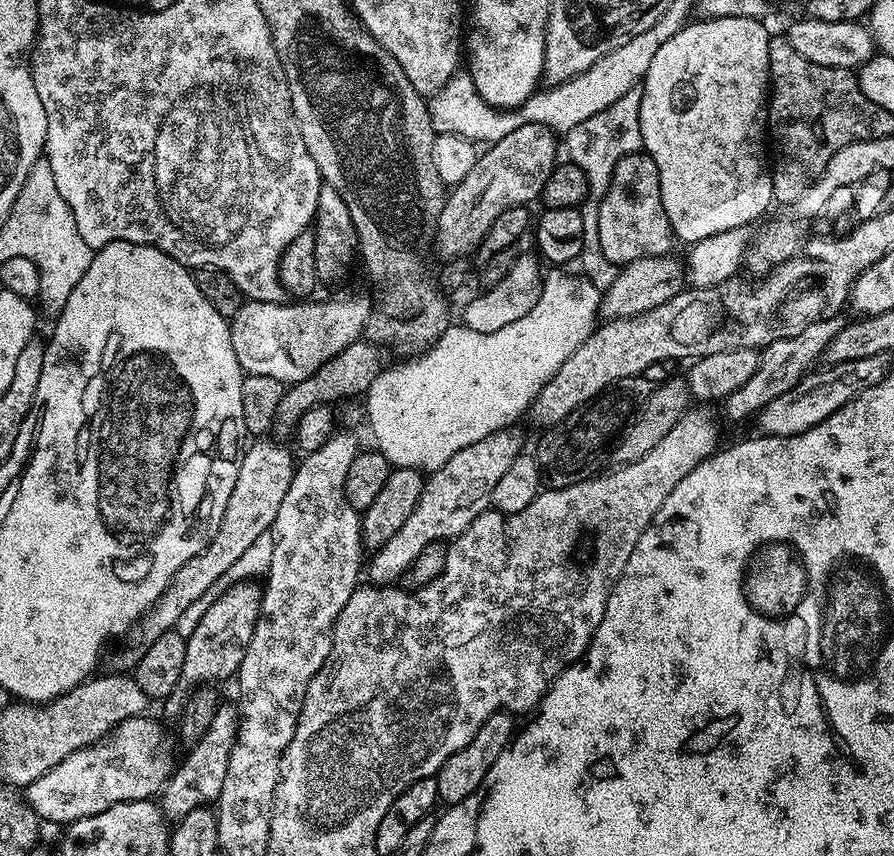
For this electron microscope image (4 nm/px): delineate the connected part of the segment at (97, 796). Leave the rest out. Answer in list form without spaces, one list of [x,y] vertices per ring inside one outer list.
[[[143,714],[122,721],[99,743],[74,750],[69,757],[58,762],[52,770],[29,785],[26,788],[26,799],[41,821],[48,823],[49,820],[52,824],[67,826],[76,820],[93,816],[110,806],[121,804],[127,800],[146,800],[155,797],[171,777],[174,771],[174,760],[172,764],[172,752],[170,749],[164,748],[163,726],[158,721],[151,720],[149,716]]]

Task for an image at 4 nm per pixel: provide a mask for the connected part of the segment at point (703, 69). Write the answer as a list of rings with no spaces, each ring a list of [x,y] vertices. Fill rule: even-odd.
[[[722,17],[712,19],[699,19],[698,24],[688,22],[682,30],[678,30],[678,34],[674,34],[674,38],[670,38],[666,42],[662,42],[662,47],[659,48],[658,54],[654,54],[654,62],[650,62],[650,70],[643,78],[644,93],[642,94],[641,102],[641,134],[643,142],[643,151],[654,162],[654,166],[658,166],[658,178],[660,179],[660,189],[662,190],[662,206],[666,210],[666,218],[672,227],[672,235],[677,241],[685,240],[685,245],[691,246],[699,242],[702,238],[710,238],[714,234],[722,234],[726,230],[734,230],[735,228],[748,228],[752,223],[767,210],[768,207],[773,207],[772,199],[772,173],[770,171],[770,156],[766,151],[766,125],[768,123],[768,109],[766,107],[770,99],[770,81],[769,74],[769,42],[771,33],[765,27],[766,24],[761,20],[740,18],[740,17]]]

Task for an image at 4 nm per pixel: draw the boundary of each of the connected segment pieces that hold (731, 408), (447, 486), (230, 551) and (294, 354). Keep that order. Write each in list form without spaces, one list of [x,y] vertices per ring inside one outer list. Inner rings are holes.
[[[837,314],[826,319],[811,323],[801,333],[791,335],[790,338],[779,339],[765,345],[759,353],[759,364],[749,381],[744,382],[736,391],[732,391],[725,397],[722,407],[727,416],[732,420],[744,420],[752,415],[757,415],[774,398],[791,391],[800,382],[808,371],[813,369],[812,365],[823,357],[826,346],[830,344],[834,336],[844,328],[845,317]]]
[[[516,430],[495,432],[482,442],[473,442],[471,446],[462,446],[450,462],[446,462],[437,472],[425,479],[422,498],[414,506],[414,514],[406,518],[402,530],[394,534],[380,548],[371,553],[366,564],[366,576],[373,585],[392,586],[399,581],[400,575],[408,569],[410,562],[422,554],[422,550],[431,544],[451,542],[462,535],[468,527],[484,512],[489,511],[494,486],[502,479],[502,474],[510,470],[514,458],[522,455],[520,436]]]
[[[260,438],[250,444],[239,457],[238,482],[234,482],[234,490],[230,490],[230,502],[226,502],[226,514],[222,518],[222,526],[218,526],[218,534],[214,534],[211,542],[198,554],[194,554],[194,558],[190,558],[190,562],[186,562],[178,574],[174,574],[171,586],[160,595],[158,602],[152,604],[150,611],[140,617],[138,633],[141,645],[150,645],[154,638],[162,638],[162,634],[173,631],[178,618],[186,614],[188,607],[194,606],[198,598],[213,591],[217,587],[215,584],[263,536],[265,539],[266,533],[278,518],[278,506],[282,506],[282,498],[286,498],[290,490],[294,459],[282,445],[275,444],[272,438]]]
[[[348,296],[345,300],[328,300],[325,304],[308,304],[312,302],[262,302],[261,300],[245,299],[240,309],[230,317],[230,342],[234,342],[234,354],[238,357],[240,369],[249,376],[254,374],[266,374],[266,378],[278,378],[285,386],[297,384],[299,380],[305,380],[307,376],[313,376],[330,357],[336,356],[346,346],[350,346],[355,340],[361,339],[364,327],[368,325],[368,316],[372,312],[372,300],[364,296]]]

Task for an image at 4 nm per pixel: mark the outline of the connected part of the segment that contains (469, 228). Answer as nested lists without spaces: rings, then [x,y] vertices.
[[[527,124],[526,126],[518,126],[518,130],[514,130],[514,134],[506,134],[506,138],[502,138],[497,144],[485,147],[477,155],[476,161],[474,162],[474,170],[470,170],[470,174],[466,174],[466,178],[462,178],[462,182],[455,184],[451,191],[447,193],[444,205],[442,206],[442,214],[438,214],[434,252],[436,248],[437,254],[442,258],[441,261],[458,260],[475,253],[476,248],[482,242],[482,238],[490,230],[490,226],[494,226],[494,218],[506,214],[506,210],[510,210],[511,208],[522,208],[531,205],[531,200],[534,200],[534,202],[540,200],[540,191],[544,189],[546,178],[550,178],[553,168],[558,163],[558,157],[556,157],[556,140],[558,140],[557,133],[553,132],[551,128],[542,124]]]

